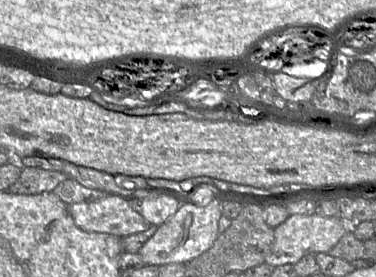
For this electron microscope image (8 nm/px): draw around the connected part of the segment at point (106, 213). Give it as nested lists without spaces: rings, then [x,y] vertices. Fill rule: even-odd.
[[[109,194],[96,201],[74,203],[68,205],[68,209],[76,225],[88,232],[106,233],[115,235],[117,237],[126,237],[132,234],[143,232],[151,226],[151,224],[141,214],[131,207],[128,198],[117,194]]]

